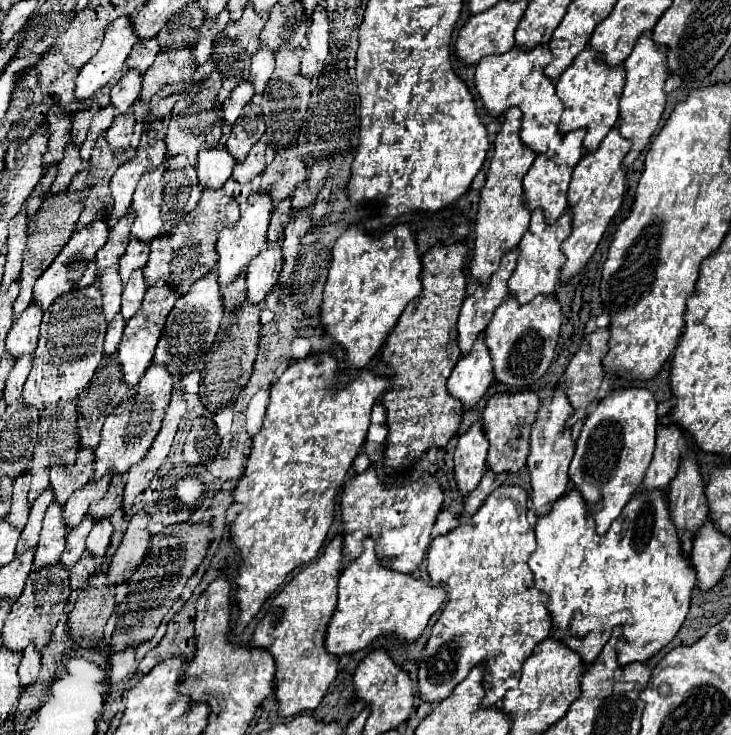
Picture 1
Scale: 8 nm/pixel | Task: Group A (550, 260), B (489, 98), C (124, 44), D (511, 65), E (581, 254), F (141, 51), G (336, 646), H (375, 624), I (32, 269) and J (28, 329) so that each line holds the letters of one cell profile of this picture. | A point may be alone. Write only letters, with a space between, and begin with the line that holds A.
A
B D
C
E
F
G H
I
J

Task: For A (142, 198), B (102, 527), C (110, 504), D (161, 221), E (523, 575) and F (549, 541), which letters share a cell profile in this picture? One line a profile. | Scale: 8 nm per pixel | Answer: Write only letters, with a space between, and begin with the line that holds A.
A D
B
C
E
F

